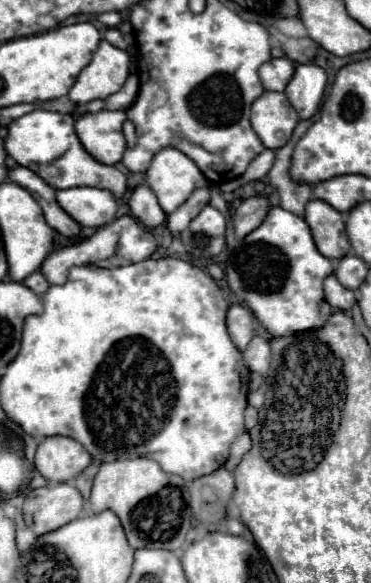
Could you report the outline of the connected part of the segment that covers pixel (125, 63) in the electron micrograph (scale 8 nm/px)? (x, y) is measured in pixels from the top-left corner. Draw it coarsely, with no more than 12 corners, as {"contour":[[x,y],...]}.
{"contour":[[101,41],[69,101],[117,93],[129,75],[127,51]]}

